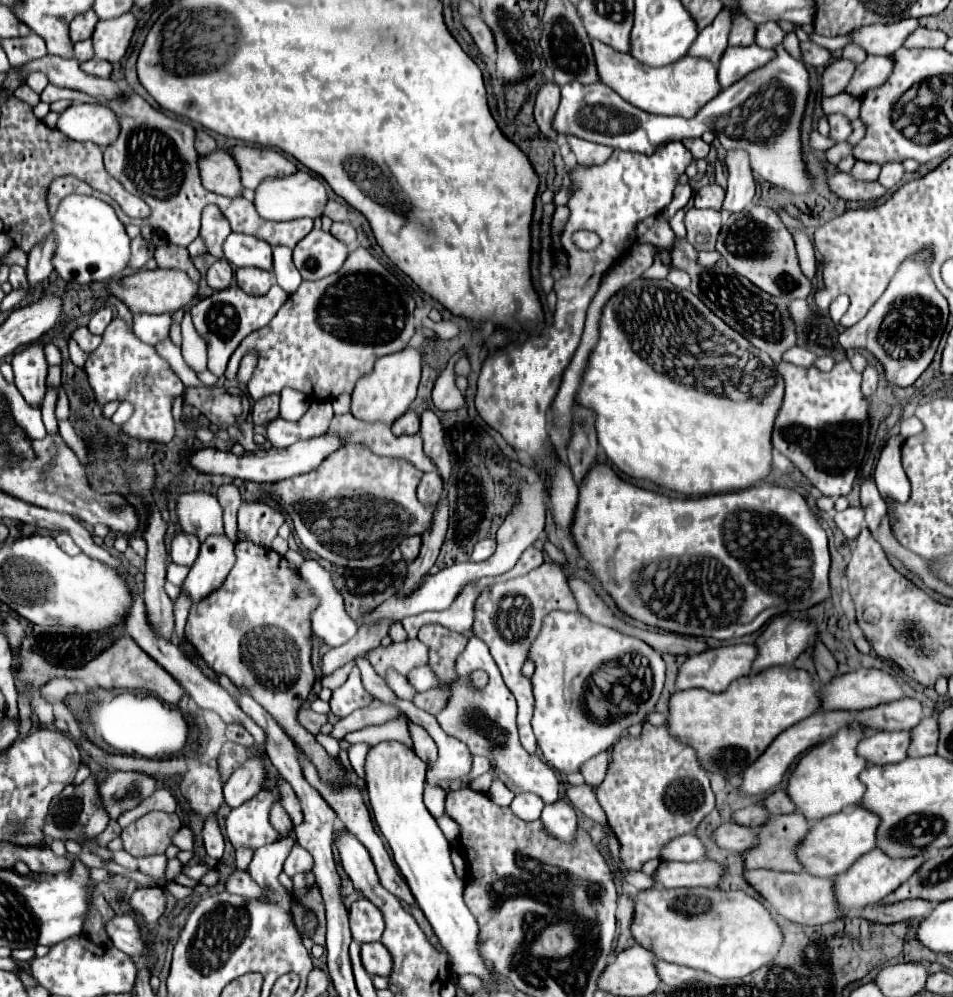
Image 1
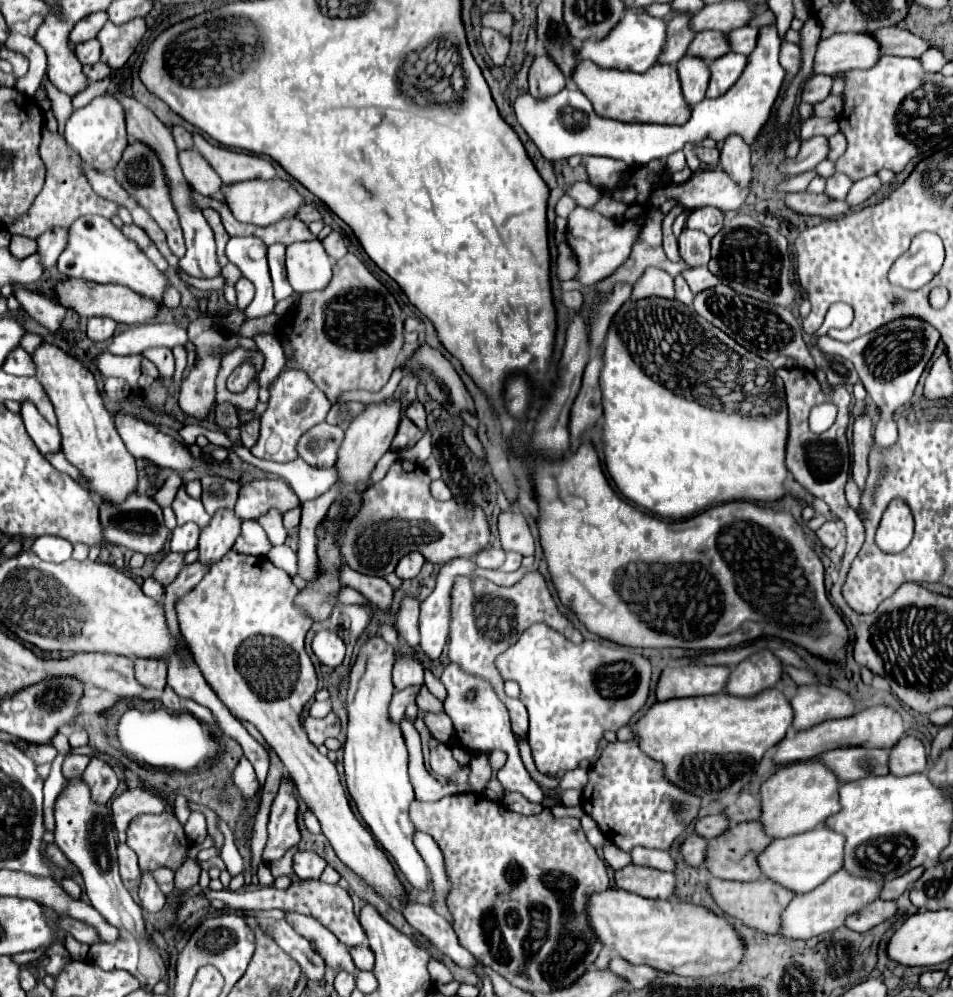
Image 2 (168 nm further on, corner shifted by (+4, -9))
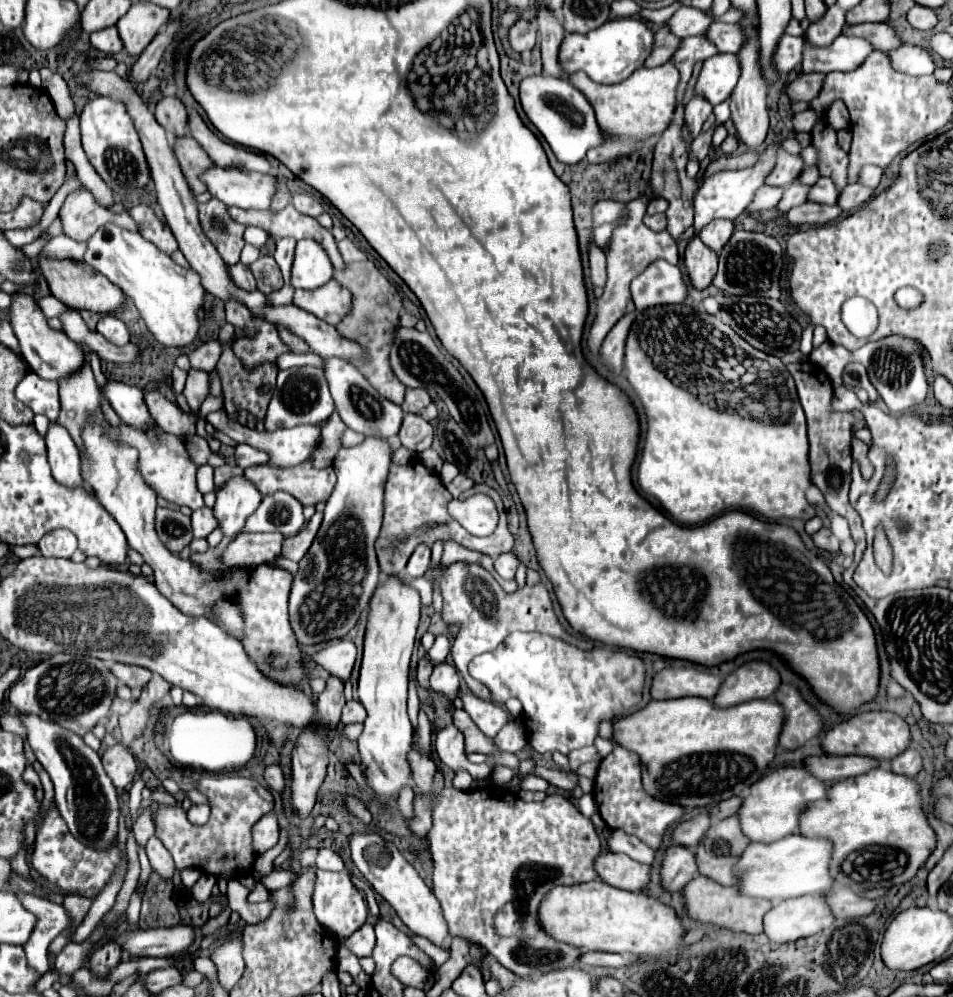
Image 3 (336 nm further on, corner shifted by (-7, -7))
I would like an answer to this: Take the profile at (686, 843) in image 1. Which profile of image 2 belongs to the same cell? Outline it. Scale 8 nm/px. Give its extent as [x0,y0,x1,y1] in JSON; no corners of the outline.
[631,848,677,872]

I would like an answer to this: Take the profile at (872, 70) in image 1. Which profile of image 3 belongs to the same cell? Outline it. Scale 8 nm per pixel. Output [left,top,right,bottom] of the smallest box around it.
[792,110,818,132]

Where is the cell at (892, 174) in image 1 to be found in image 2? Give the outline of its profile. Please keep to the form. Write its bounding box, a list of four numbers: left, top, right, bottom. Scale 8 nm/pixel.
[847,176,883,208]

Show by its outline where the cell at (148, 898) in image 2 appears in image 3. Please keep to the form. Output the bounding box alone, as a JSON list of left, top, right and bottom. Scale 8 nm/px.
[146,836,174,880]

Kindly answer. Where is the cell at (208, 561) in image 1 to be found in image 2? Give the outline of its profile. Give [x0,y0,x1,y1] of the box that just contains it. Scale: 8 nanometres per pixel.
[199,510,239,568]

